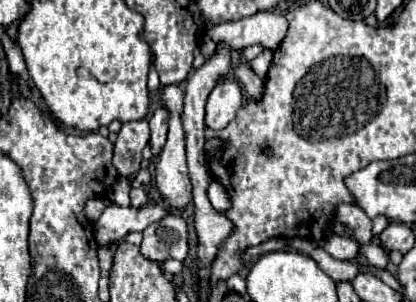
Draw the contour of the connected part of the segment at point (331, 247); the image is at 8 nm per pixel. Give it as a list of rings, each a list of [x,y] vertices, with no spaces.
[[[330,234],[326,238],[326,246],[324,250],[336,258],[336,260],[354,260],[358,254],[358,244],[350,238],[350,236],[338,236],[338,234]]]

